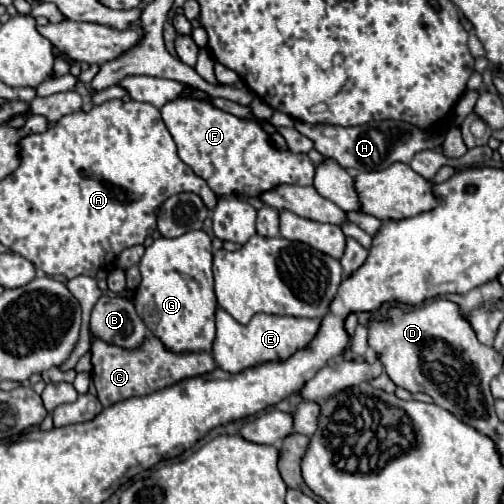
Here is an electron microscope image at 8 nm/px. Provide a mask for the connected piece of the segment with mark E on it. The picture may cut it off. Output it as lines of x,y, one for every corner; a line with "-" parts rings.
218,308
216,312
216,340
212,346
212,356
216,366
226,372
242,372
244,368
254,368
264,362
280,362
294,356
300,348
306,348
316,332
320,330
320,320
310,318
292,318
292,316
272,316
256,314
250,320
250,326
238,324
228,312

